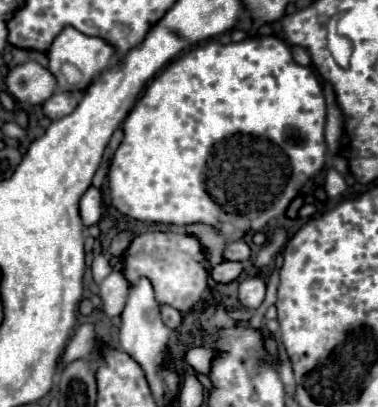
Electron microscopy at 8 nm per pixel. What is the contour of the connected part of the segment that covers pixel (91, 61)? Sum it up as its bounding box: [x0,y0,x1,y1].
[46,27,116,91]

